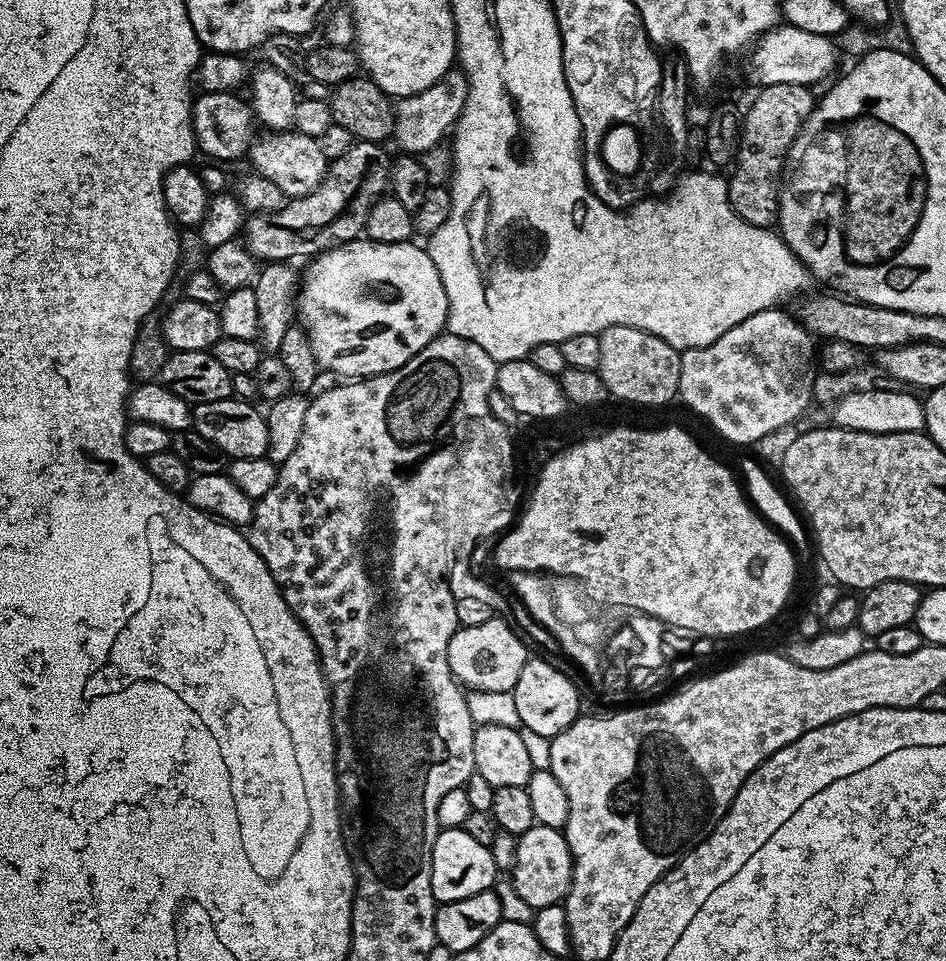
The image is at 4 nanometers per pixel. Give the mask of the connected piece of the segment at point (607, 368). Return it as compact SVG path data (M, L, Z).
M615 324L599 333L602 342L602 362L598 369L602 382L606 382L609 397L617 396L628 404L668 404L677 399L680 391L680 352L662 338L634 326Z

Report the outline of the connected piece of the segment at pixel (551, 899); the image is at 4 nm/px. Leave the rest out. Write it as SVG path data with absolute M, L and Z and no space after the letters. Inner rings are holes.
M538 823L526 830L526 834L518 838L518 854L510 879L533 910L561 903L572 885L572 855L563 831Z

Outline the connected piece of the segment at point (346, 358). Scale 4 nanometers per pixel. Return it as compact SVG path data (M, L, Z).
M357 238L340 244L336 248L331 248L328 252L322 252L319 256L307 261L308 269L302 272L302 283L298 288L298 320L308 334L308 341L314 350L314 358L321 369L329 368L330 371L337 372L340 375L337 377L340 378L377 376L410 362L410 358L414 358L414 354L418 354L418 350L422 350L422 346L426 346L435 336L441 335L445 331L448 323L448 299L446 290L442 286L442 278L438 274L431 256L421 245L419 248L414 243L387 244L367 238Z

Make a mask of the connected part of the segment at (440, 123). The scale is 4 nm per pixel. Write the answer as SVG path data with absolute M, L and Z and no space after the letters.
M453 68L438 83L418 94L401 97L394 106L396 122L393 139L397 140L400 150L407 155L419 156L434 145L441 143L455 127L457 118L465 108L469 94L468 79L461 69Z

